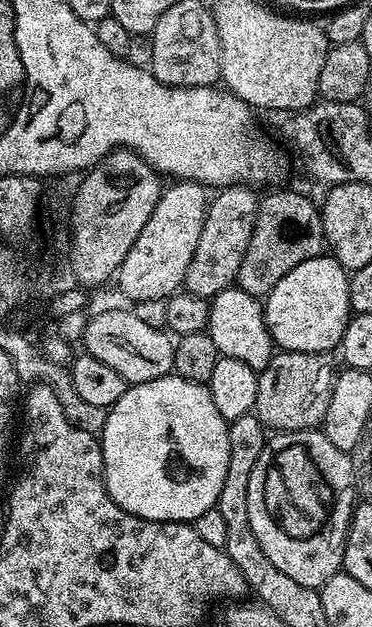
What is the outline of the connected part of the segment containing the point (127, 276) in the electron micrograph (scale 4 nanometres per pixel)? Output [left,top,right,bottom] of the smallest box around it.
[116,180,208,303]

